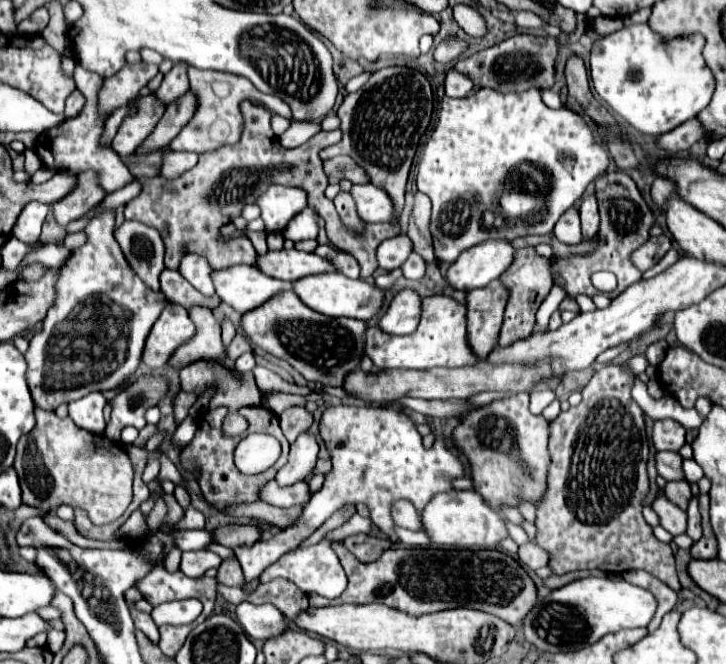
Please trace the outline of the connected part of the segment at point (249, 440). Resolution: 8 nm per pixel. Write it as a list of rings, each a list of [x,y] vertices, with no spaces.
[[[252,433],[242,437],[236,447],[236,467],[246,473],[260,473],[272,467],[280,457],[280,443],[272,435]]]

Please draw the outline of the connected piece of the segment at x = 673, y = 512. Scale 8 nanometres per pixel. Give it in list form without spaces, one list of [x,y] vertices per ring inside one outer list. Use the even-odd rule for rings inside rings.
[[[660,495],[654,503],[652,503],[652,509],[656,511],[658,519],[660,519],[660,525],[672,533],[672,535],[682,535],[686,531],[686,513],[676,507],[666,495]]]

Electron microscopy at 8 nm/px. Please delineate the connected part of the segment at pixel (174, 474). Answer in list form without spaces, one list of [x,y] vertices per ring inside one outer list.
[[[160,451],[160,463],[162,463],[160,479],[168,479],[168,481],[172,481],[172,483],[176,483],[176,485],[180,485],[180,483],[184,481],[182,473],[176,469],[176,465],[172,463],[172,459],[170,459],[164,451]]]

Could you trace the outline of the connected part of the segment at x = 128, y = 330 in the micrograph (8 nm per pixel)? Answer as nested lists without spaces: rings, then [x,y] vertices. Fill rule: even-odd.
[[[104,209],[104,213],[100,211],[88,223],[86,235],[88,243],[76,249],[64,263],[60,279],[56,283],[56,301],[52,309],[48,309],[42,331],[32,337],[30,347],[24,355],[28,363],[26,377],[32,399],[36,405],[40,405],[40,409],[48,411],[54,411],[58,405],[76,401],[92,391],[112,389],[128,379],[142,359],[142,349],[154,321],[168,303],[164,301],[162,293],[160,299],[156,297],[156,293],[148,293],[148,289],[144,289],[144,283],[136,279],[136,275],[128,269],[128,263],[124,261],[124,255],[120,253],[120,247],[114,239],[114,209]]]

